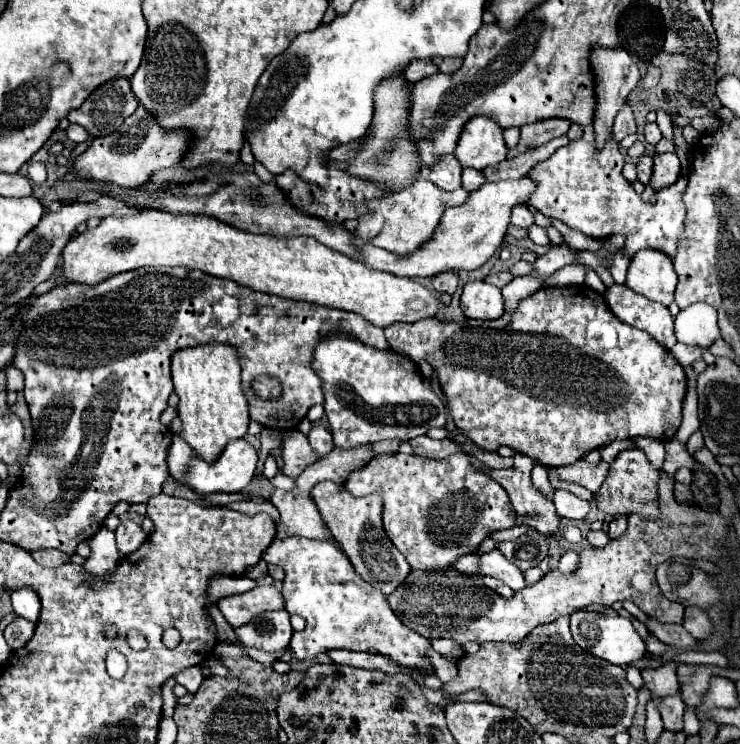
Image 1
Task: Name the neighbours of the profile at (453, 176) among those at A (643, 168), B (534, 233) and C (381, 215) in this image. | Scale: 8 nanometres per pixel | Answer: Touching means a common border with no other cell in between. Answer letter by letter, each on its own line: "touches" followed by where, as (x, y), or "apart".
A: apart
B: apart
C: touches (439, 187)

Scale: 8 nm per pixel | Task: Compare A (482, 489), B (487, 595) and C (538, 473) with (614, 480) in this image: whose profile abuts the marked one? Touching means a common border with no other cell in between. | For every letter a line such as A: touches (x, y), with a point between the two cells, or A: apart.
A: apart
B: touches (658, 504)
C: apart

